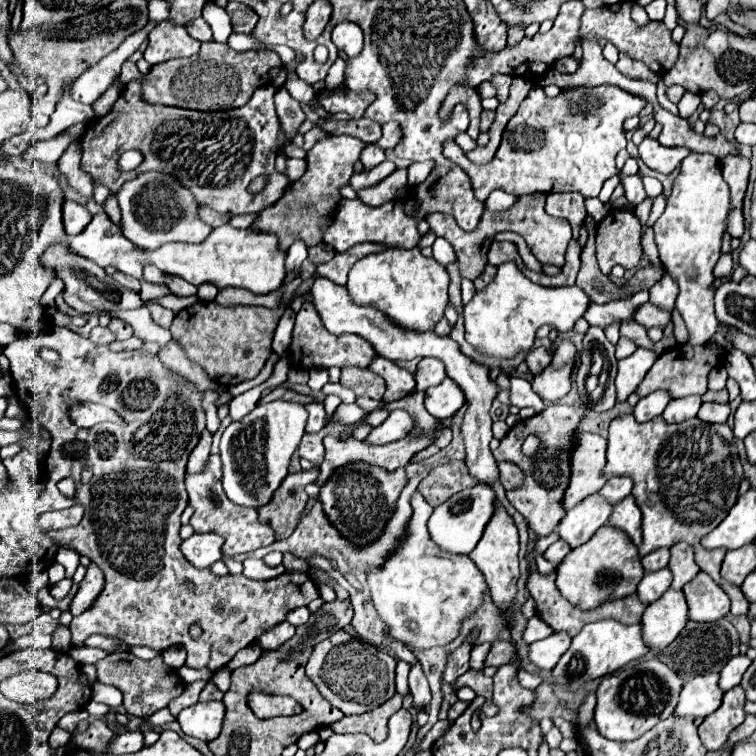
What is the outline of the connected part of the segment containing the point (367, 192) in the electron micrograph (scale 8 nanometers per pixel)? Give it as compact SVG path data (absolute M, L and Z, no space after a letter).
M396 169L390 177L386 177L378 185L358 191L358 199L364 201L366 205L382 205L386 201L392 201L392 197L396 197L396 193L406 185L408 185L406 169Z

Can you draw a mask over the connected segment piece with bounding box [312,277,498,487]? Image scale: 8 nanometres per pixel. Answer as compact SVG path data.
M318 277L312 285L312 303L316 307L316 311L322 317L324 327L334 333L334 335L346 335L346 333L354 333L364 337L368 343L372 343L374 351L380 357L386 357L390 361L398 361L398 359L414 359L414 357L436 357L444 363L446 367L446 375L464 391L466 395L466 413L464 413L464 421L460 427L460 435L464 439L464 447L466 447L466 467L470 471L470 475L474 479L478 479L480 483L492 487L492 483L498 481L498 461L494 459L492 451L490 451L490 441L492 441L492 419L490 419L490 405L498 393L498 385L492 383L488 379L488 369L482 365L476 365L474 361L470 361L468 357L464 357L458 349L458 345L450 339L450 337L438 337L434 331L426 331L426 333L416 333L416 331L406 331L396 327L384 313L372 309L372 307L358 307L352 303L346 287L340 287L336 283L332 283L330 279Z

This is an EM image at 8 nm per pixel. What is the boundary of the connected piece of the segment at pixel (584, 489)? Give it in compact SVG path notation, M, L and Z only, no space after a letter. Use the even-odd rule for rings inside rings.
M576 431L572 447L572 471L570 483L564 491L564 511L570 511L582 499L598 493L606 477L602 469L606 465L606 439L594 433Z

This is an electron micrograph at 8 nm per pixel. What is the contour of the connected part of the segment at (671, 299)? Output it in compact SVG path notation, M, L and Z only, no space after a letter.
M664 275L652 289L650 289L650 303L664 311L672 311L676 305L678 287L670 275Z

